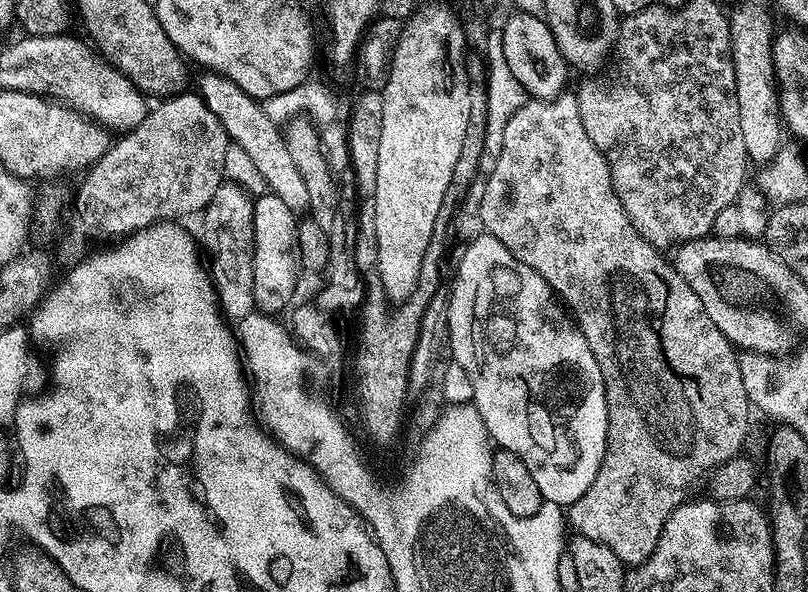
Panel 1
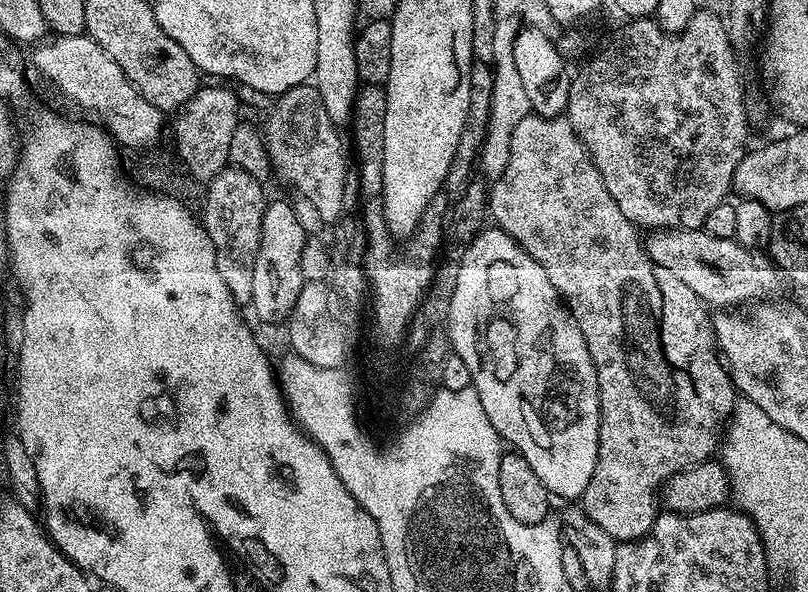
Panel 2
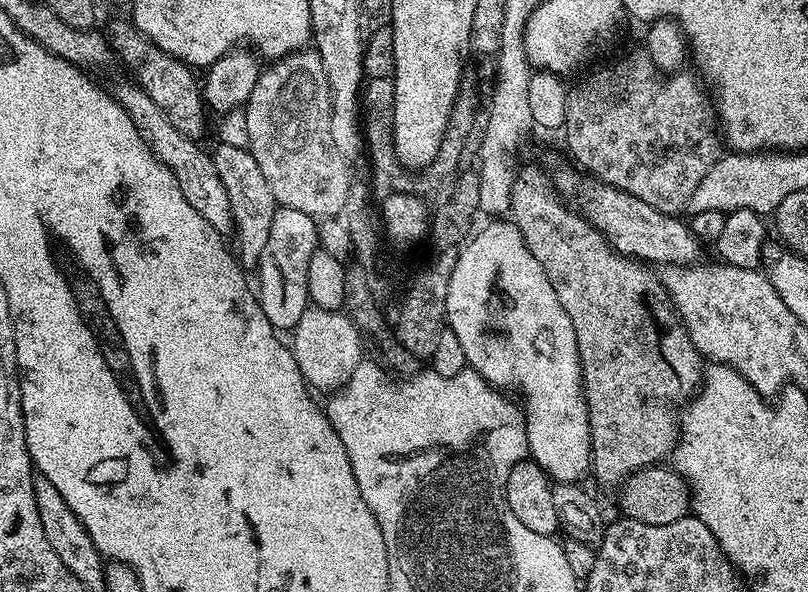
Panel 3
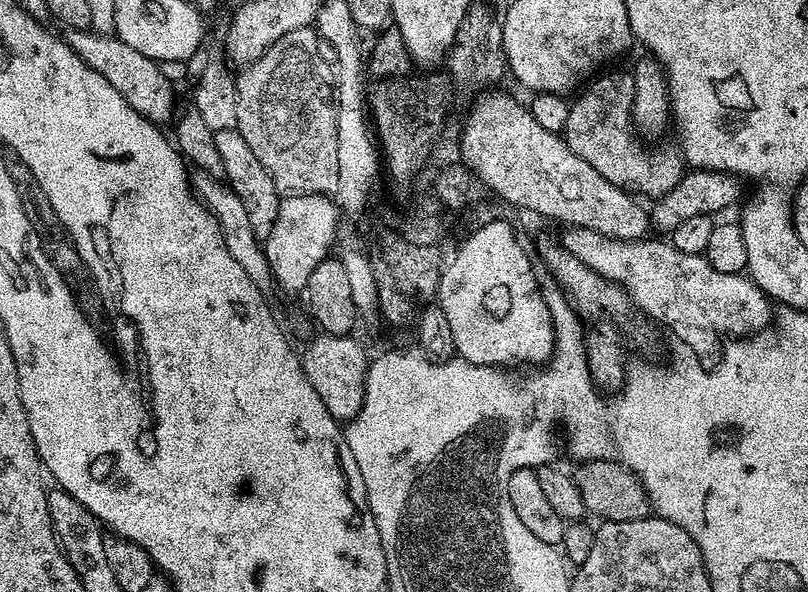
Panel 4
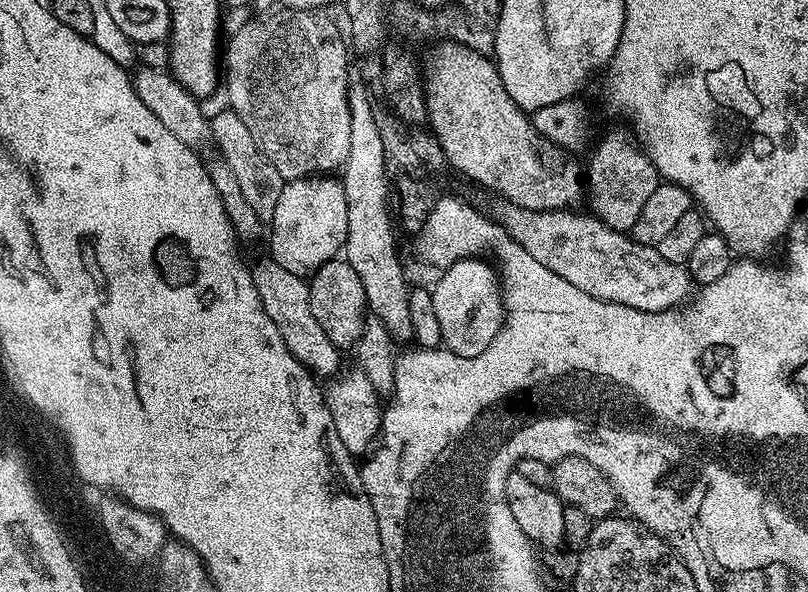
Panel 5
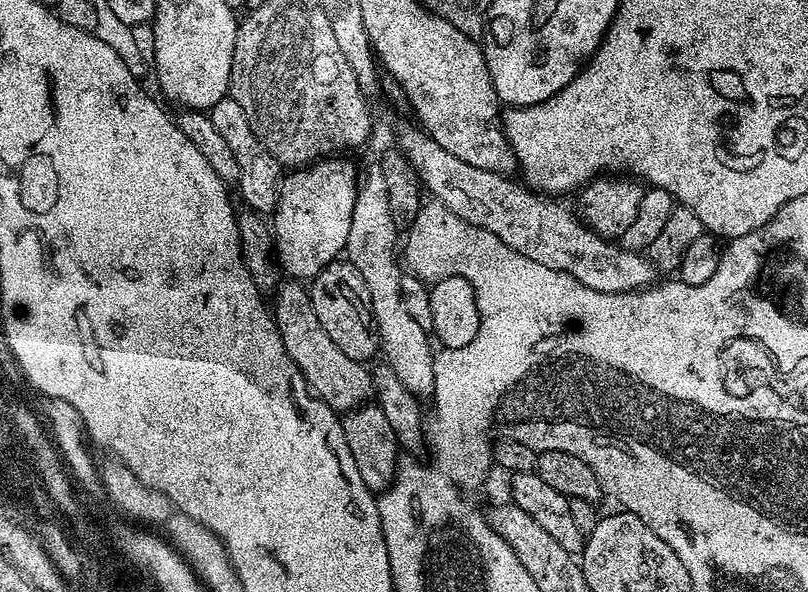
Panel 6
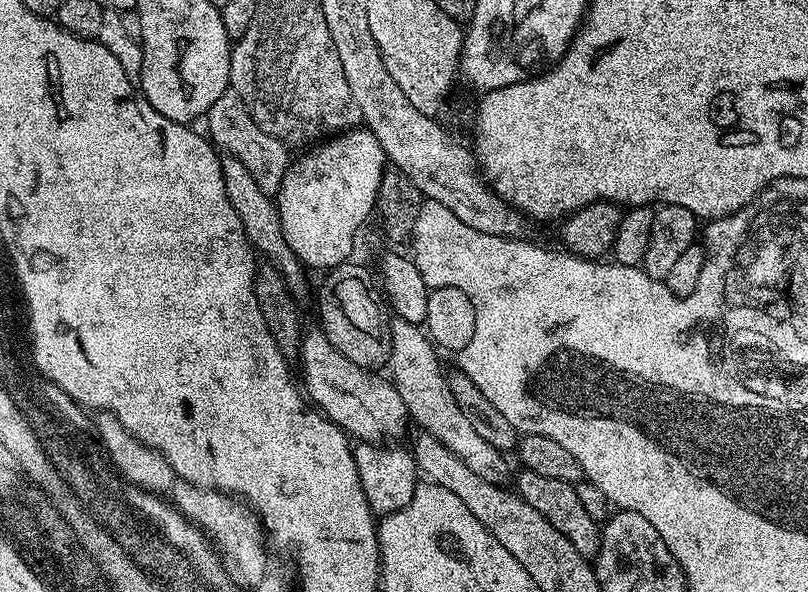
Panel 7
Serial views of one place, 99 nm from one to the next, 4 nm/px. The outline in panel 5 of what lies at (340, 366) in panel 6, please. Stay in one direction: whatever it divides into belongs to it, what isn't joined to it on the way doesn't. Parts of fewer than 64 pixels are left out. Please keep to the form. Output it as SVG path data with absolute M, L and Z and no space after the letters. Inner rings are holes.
M271 258L253 263L251 269L258 298L262 298L262 306L266 314L270 314L270 322L278 326L278 334L282 334L282 342L286 342L286 350L290 350L290 354L294 354L294 358L298 358L298 362L317 377L335 377L341 371L342 352L334 346L334 342L330 342L330 338L326 338L326 330L318 326L314 310L310 310L309 281L298 274L290 274L286 266Z

